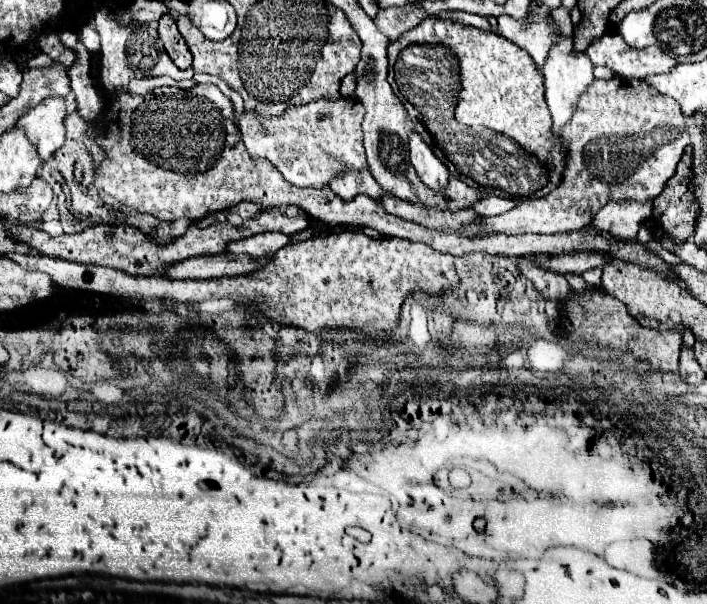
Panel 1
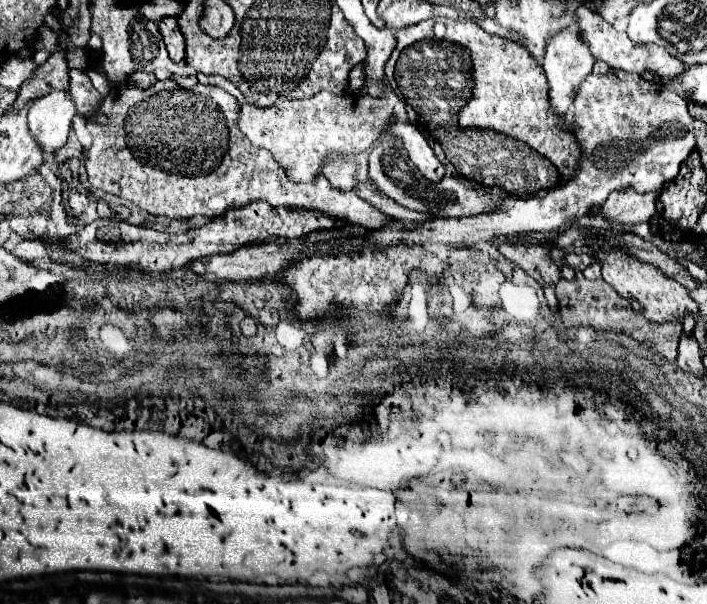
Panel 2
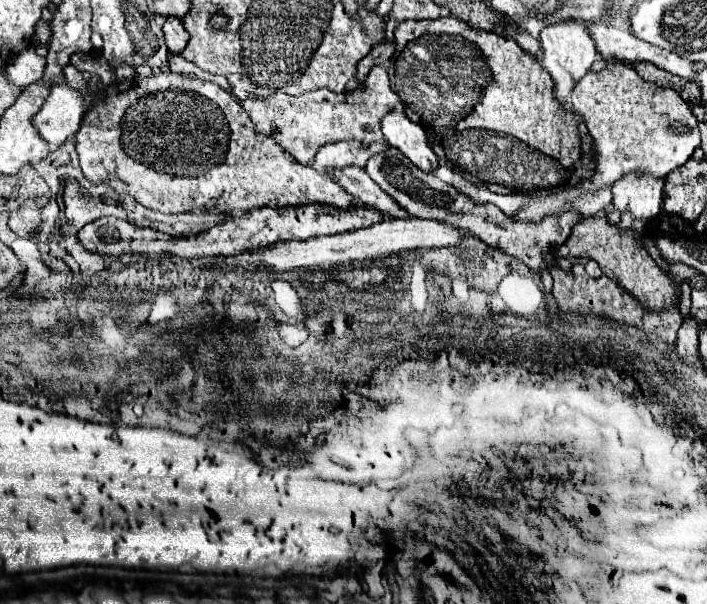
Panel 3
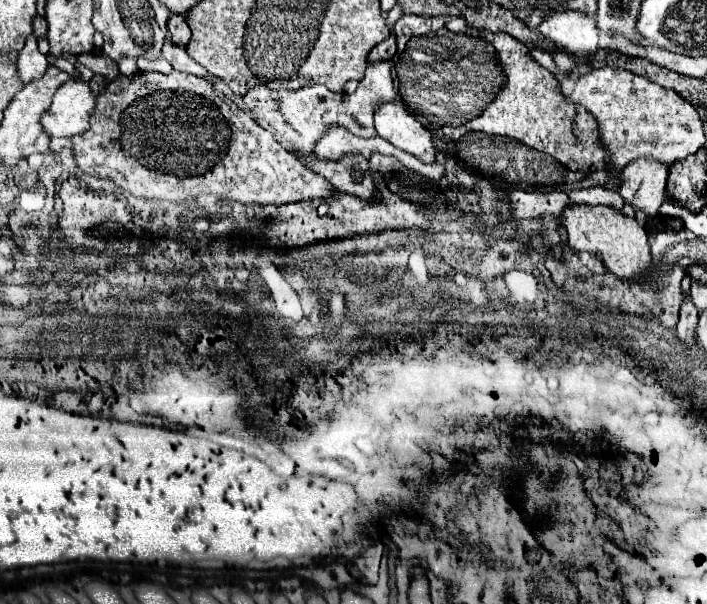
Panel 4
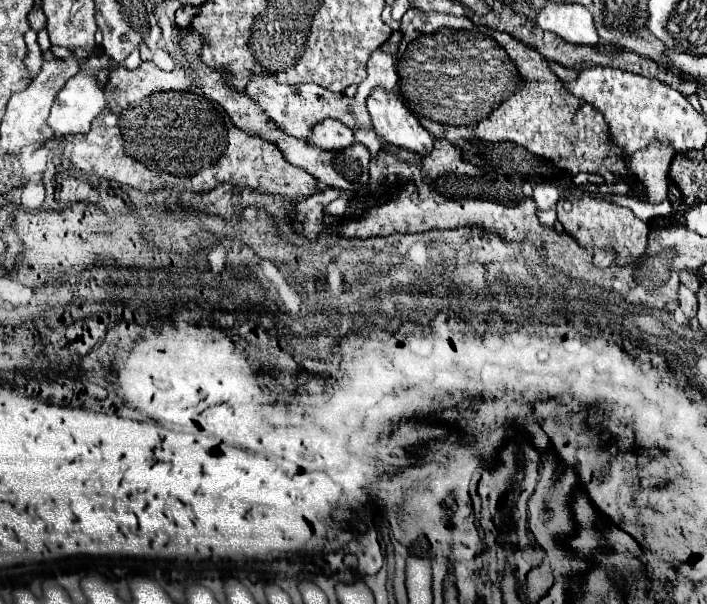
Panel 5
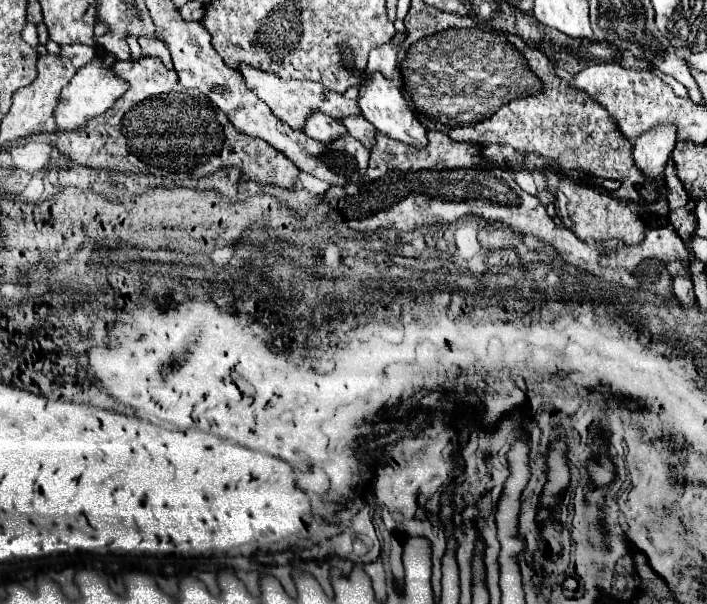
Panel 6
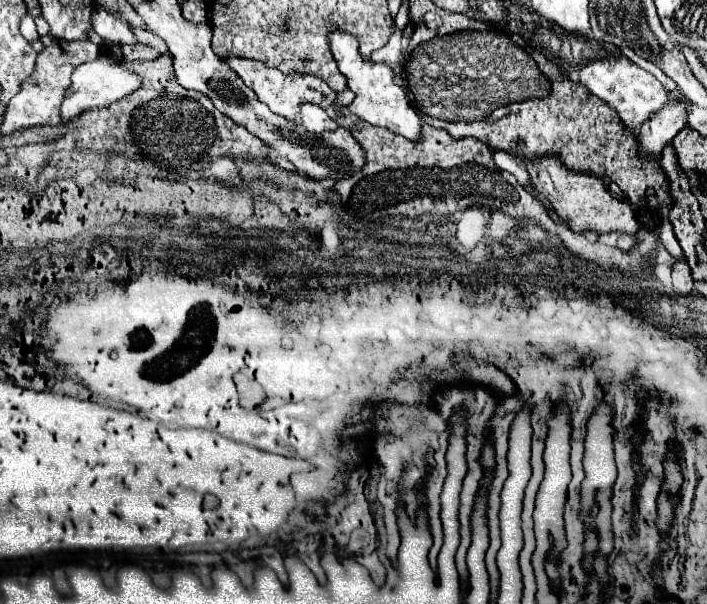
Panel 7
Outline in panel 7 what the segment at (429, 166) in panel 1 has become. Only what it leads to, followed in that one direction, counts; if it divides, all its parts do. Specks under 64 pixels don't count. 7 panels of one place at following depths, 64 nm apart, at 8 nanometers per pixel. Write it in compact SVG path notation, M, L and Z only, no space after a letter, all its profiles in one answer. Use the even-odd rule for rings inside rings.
M332 32L330 48L338 62L340 72L348 78L348 88L356 94L356 98L348 106L348 110L372 126L382 126L382 128L390 130L392 134L400 134L412 142L418 142L422 136L420 118L414 112L414 108L410 106L404 88L394 82L394 72L386 64L372 64L368 60L362 60L360 52L358 52L358 42L350 34Z

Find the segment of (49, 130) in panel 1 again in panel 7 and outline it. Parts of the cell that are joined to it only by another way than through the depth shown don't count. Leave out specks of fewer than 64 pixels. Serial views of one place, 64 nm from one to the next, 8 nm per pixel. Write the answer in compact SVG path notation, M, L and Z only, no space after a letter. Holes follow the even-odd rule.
M98 58L86 64L80 64L74 74L72 74L72 84L64 94L64 102L60 108L62 122L72 120L72 116L80 116L80 112L92 110L92 108L106 108L108 104L120 100L122 96L134 92L140 86L140 78L120 66L120 62L108 60L108 58Z

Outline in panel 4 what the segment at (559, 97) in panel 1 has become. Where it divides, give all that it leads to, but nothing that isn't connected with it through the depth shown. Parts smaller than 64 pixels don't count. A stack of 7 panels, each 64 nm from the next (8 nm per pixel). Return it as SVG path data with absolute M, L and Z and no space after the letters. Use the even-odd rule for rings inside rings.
M552 12L538 30L548 42L552 42L548 50L562 76L570 76L576 68L588 64L598 50L598 28L594 26L592 18L582 12Z

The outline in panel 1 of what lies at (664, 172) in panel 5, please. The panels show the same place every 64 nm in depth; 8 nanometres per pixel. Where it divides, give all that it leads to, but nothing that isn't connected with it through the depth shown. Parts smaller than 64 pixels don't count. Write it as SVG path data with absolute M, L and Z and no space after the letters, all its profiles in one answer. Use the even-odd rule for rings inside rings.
M608 202L592 220L592 228L620 242L634 242L644 218L652 212L652 202Z

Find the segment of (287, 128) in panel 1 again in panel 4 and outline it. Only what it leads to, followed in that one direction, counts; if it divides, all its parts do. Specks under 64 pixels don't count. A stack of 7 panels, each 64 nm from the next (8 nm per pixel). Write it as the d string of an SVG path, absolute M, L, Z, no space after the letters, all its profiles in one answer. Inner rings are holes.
M376 62L366 68L366 76L360 80L354 94L346 92L330 92L326 86L310 86L300 90L270 90L264 84L258 84L244 96L244 108L252 114L252 118L268 130L274 132L276 140L284 144L292 154L298 154L300 158L310 156L316 148L316 140L328 132L328 124L340 124L342 128L348 128L354 136L360 138L374 138L374 112L376 104L380 100L396 100L394 82L390 76L392 62Z

